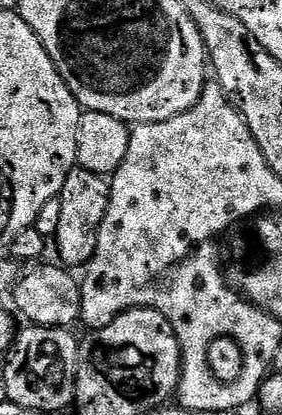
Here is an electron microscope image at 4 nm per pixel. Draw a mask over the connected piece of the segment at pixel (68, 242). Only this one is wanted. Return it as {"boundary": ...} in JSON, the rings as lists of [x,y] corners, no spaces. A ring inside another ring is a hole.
{"boundary":[[[76,165],[68,173],[58,199],[61,206],[60,225],[52,239],[53,242],[58,242],[58,255],[63,259],[59,260],[70,269],[85,268],[96,253],[100,225],[104,221],[104,213],[108,213],[110,184],[103,176]]]}

